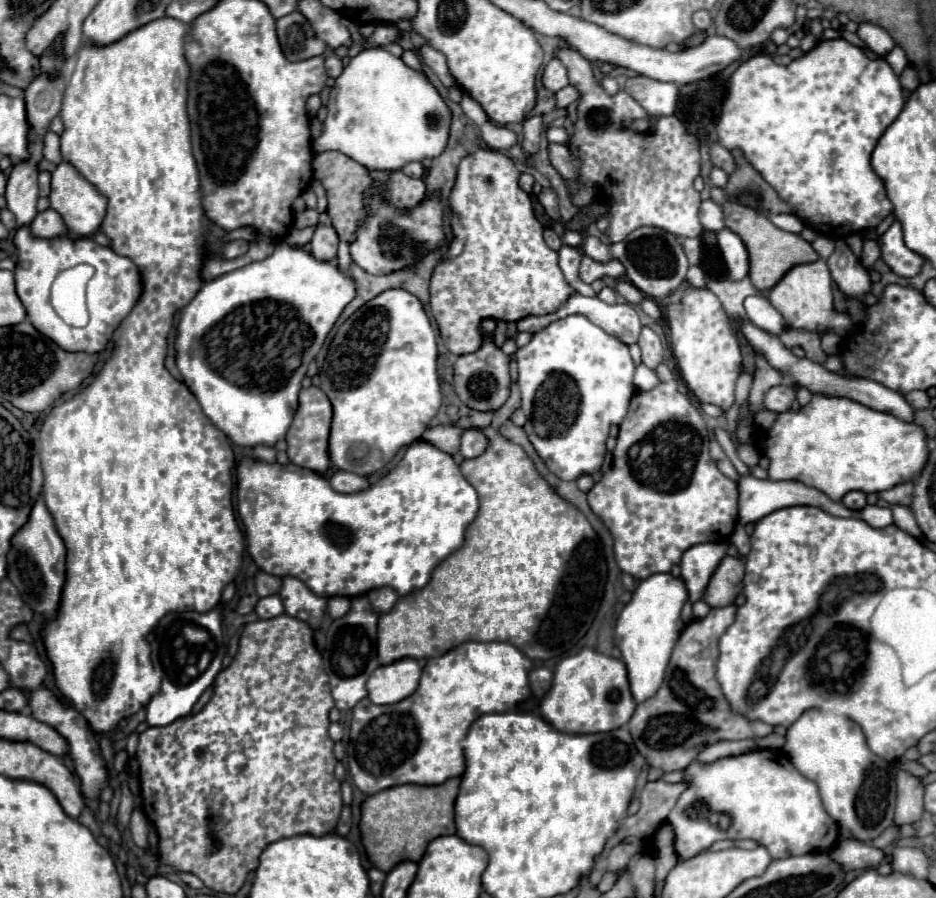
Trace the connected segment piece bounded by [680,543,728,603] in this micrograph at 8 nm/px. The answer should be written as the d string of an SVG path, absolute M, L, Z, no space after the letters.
M702 543L684 551L680 567L692 603L702 597L706 581L710 579L710 573L714 573L714 569L718 567L718 561L722 561L722 557L726 555L726 549L726 543Z

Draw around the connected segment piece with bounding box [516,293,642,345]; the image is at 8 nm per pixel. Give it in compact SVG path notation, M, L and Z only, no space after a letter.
M572 293L556 311L552 313L546 313L546 315L540 315L540 317L524 317L522 321L518 321L518 331L528 331L528 333L538 333L542 331L546 325L550 325L552 321L558 321L562 317L568 317L568 315L584 315L586 319L590 319L594 325L602 327L606 333L618 337L622 343L630 345L630 343L636 343L638 341L638 335L640 335L640 329L642 329L642 323L638 319L638 313L632 305L608 305L604 301L600 301L598 297L586 297L586 295L580 295L580 293Z

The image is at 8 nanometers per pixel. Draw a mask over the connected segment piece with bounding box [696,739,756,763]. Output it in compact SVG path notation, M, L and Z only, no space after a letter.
M744 739L744 741L718 741L714 745L706 745L700 753L698 753L698 761L700 763L712 763L716 759L722 757L730 757L730 755L742 755L748 751L754 751L756 743L752 739Z

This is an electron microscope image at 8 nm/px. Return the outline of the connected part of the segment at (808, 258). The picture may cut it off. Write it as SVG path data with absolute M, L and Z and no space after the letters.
M712 187L710 195L714 201L724 203L724 225L738 233L742 241L746 241L748 253L750 253L750 281L758 291L770 291L794 265L802 263L814 263L818 259L818 253L812 249L808 241L804 241L800 235L778 229L768 217L764 217L760 211L750 209L740 203L726 203L720 197L720 187Z

